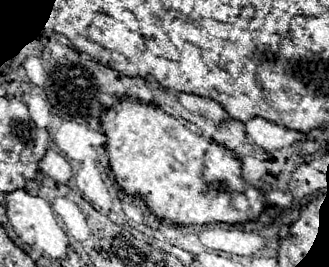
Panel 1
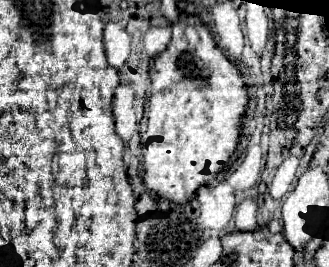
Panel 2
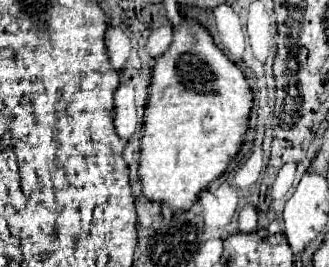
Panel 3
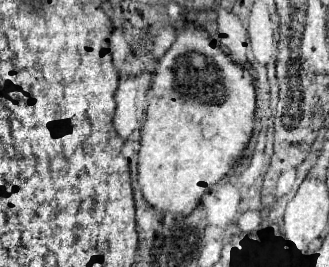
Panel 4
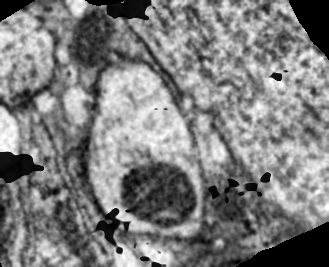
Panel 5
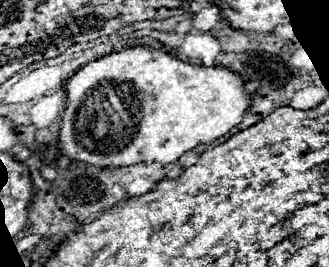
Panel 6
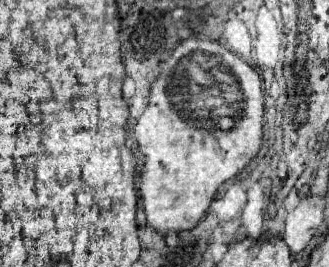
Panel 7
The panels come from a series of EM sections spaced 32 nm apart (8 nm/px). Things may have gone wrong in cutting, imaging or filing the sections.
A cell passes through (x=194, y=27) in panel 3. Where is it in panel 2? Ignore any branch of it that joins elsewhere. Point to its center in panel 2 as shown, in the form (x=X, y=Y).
(x=197, y=97)

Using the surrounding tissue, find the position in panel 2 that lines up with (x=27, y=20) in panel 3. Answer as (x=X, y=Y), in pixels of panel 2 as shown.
(x=27, y=20)

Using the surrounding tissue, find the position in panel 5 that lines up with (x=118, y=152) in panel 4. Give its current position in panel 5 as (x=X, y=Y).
(x=195, y=94)

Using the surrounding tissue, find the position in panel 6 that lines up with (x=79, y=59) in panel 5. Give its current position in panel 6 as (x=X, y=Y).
(x=248, y=56)

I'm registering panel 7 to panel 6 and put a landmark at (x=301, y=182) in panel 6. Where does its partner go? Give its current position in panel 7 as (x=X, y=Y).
(x=63, y=237)

